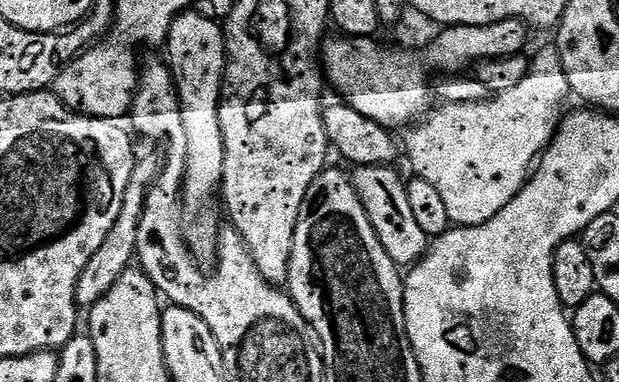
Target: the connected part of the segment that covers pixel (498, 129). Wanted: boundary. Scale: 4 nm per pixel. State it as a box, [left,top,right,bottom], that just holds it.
[407,43,572,227]

